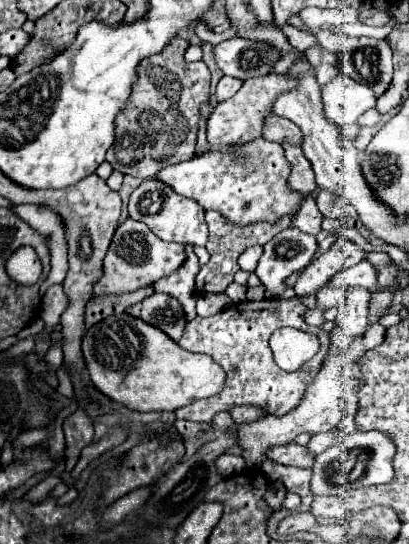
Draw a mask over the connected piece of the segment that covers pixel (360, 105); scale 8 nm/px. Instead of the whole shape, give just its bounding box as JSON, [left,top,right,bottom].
[322,75,376,129]

